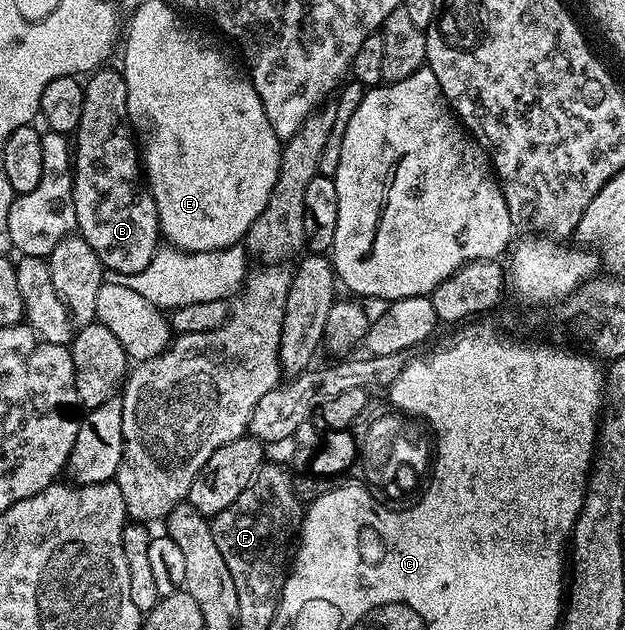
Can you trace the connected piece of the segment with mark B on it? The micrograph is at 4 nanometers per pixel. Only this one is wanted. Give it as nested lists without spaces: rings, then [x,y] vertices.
[[[97,69],[87,76],[82,121],[74,133],[76,231],[94,249],[105,269],[116,271],[117,276],[133,275],[150,265],[162,236],[152,190],[142,178],[142,151],[128,117],[126,81],[119,70],[104,70],[108,69]]]

